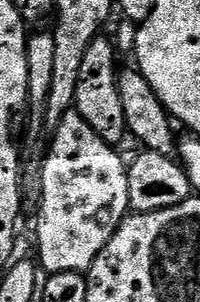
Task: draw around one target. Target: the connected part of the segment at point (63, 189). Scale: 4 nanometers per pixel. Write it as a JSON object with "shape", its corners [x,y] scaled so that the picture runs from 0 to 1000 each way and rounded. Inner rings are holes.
{"shape":[[[370,361],[330,371],[310,401],[255,437],[260,477],[240,487],[240,517],[220,526],[220,556],[200,566],[200,702],[180,712],[180,805],[200,815],[190,871],[240,911],[395,897],[430,904],[470,877],[490,838],[530,825],[550,785],[590,745],[645,709],[640,679],[640,560],[630,526],[595,513],[555,474],[510,467],[430,401]]]}

